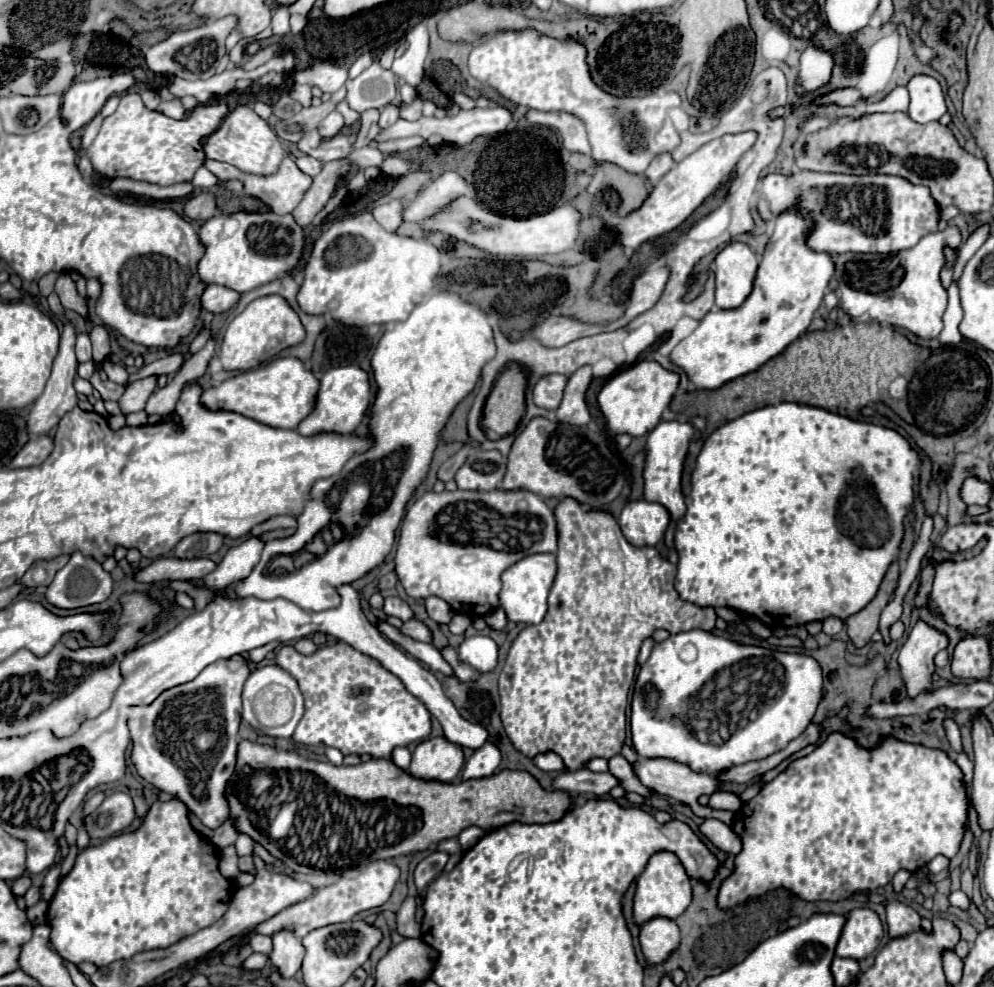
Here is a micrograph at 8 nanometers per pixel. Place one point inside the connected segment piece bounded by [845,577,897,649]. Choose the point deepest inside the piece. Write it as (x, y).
(862, 625)

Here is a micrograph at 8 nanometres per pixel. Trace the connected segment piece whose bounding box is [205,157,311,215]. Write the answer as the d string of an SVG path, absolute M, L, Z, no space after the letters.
M285 157L285 159L283 159L283 163L281 163L281 167L277 169L277 173L265 175L265 177L243 173L243 171L239 171L237 167L229 165L229 163L221 163L221 161L205 161L205 167L207 167L219 181L225 181L225 179L237 179L237 181L241 181L241 183L243 183L243 191L245 191L247 195L261 199L261 201L263 201L273 213L277 213L277 215L291 213L291 211L299 205L299 201L303 199L305 191L311 187L311 177L305 175L305 173L301 173L291 157Z

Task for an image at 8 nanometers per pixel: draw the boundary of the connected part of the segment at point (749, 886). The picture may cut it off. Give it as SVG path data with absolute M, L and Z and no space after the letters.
M833 731L833 733L829 733L829 737L813 753L809 753L807 757L791 761L789 767L783 773L779 773L773 781L765 783L761 787L761 791L751 801L747 801L743 807L753 807L753 811L739 813L737 819L733 821L733 825L731 825L733 831L741 837L743 849L735 857L733 873L719 885L717 905L721 905L721 909L731 909L733 905L745 903L753 895L759 897L759 895L763 895L767 891L775 891L779 887L793 891L803 901L823 901L823 899L825 901L841 901L841 899L851 897L855 891L869 891L869 889L877 889L877 887L883 887L883 885L891 883L893 875L897 871L901 871L901 869L905 869L909 873L915 873L917 869L925 867L937 855L945 855L945 857L951 859L959 851L959 843L963 839L963 823L967 819L969 801L965 797L963 773L957 767L957 763L947 757L947 753L943 753L939 749L927 749L923 745L905 743L905 741L899 741L895 737L883 737L879 747L865 749L853 737L847 737L841 731Z

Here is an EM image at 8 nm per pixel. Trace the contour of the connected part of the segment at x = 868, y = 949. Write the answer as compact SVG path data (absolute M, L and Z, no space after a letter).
M853 909L847 913L835 955L857 961L865 959L875 951L881 937L883 925L879 915L871 909Z

